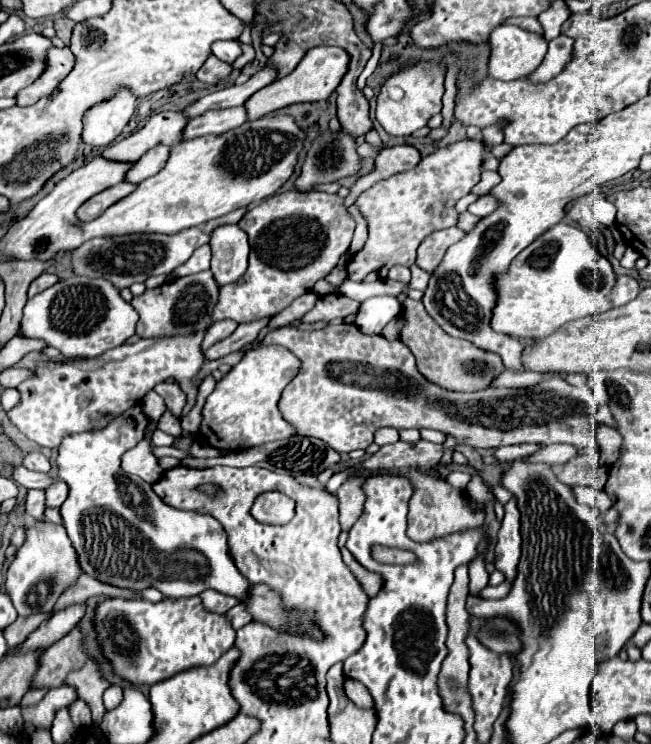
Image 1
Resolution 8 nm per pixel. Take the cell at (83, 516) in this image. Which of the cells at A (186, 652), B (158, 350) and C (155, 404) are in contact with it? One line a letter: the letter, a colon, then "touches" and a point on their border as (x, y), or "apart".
A: touches (181, 598)
B: touches (97, 429)
C: touches (144, 412)

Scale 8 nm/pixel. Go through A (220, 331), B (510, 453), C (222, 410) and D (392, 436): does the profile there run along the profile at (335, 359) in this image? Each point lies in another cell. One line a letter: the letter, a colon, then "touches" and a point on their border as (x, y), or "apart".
A: apart
B: touches (518, 444)
C: touches (289, 381)
D: touches (381, 427)

